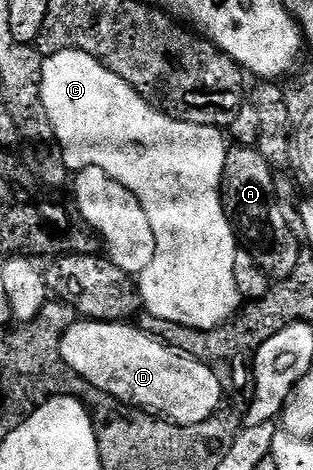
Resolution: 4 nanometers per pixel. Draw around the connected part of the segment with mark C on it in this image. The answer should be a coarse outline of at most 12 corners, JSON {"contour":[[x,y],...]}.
{"contour":[[80,49],[48,53],[65,162],[160,217],[144,305],[195,330],[242,304],[229,146]]}

